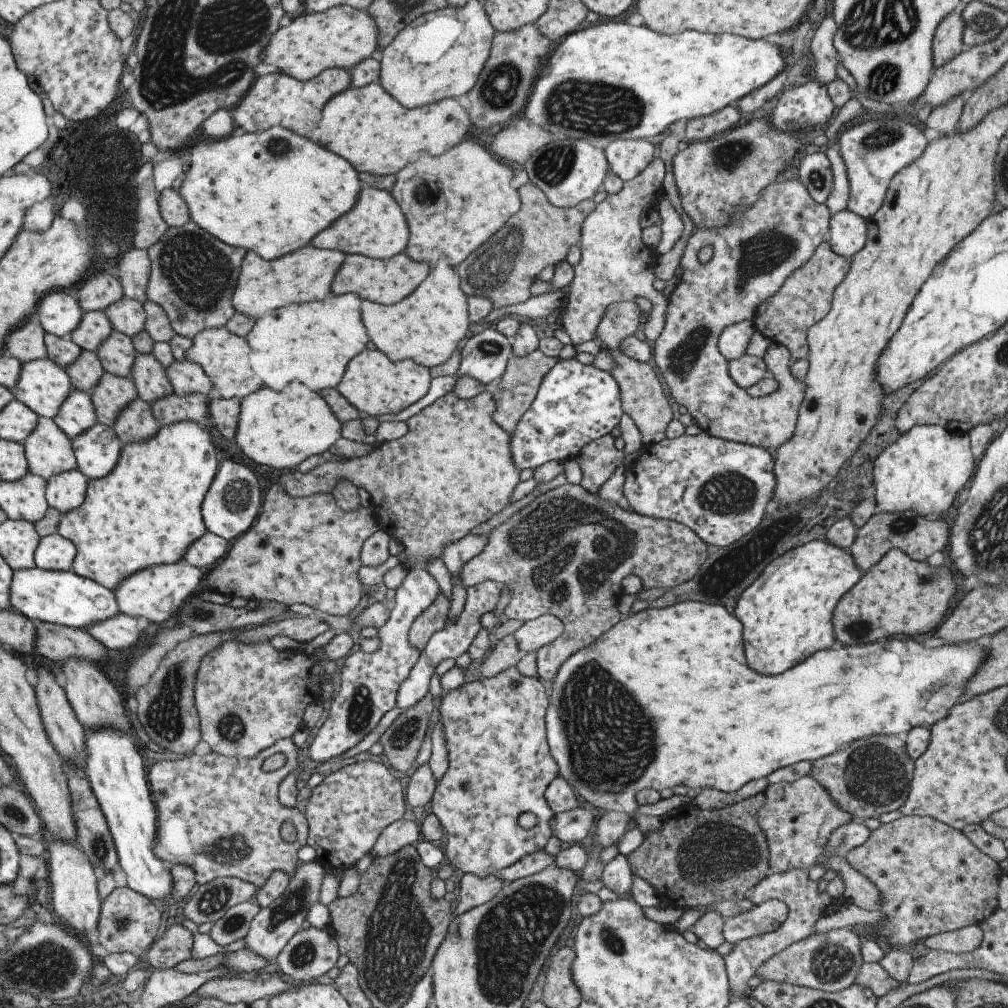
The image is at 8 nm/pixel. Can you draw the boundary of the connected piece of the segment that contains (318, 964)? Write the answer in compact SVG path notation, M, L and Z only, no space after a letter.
M301 929L285 943L274 958L276 969L299 984L308 984L334 966L338 946L325 930Z

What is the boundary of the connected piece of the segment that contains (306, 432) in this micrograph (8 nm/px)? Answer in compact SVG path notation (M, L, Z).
M291 382L287 392L275 392L267 386L246 394L240 398L238 419L234 432L234 443L237 448L247 456L249 460L269 466L269 468L278 468L279 470L293 470L293 467L309 456L321 454L327 450L331 444L340 437L341 423L335 418L332 412L329 412L327 404L321 400L317 392L308 390L299 382Z

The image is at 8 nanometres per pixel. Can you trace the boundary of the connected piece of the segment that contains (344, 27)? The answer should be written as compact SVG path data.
M339 5L320 13L301 13L290 19L287 26L279 27L267 40L260 60L269 66L275 66L277 72L290 76L298 81L313 78L322 70L339 67L349 72L359 61L375 56L374 48L378 45L374 20L365 11Z

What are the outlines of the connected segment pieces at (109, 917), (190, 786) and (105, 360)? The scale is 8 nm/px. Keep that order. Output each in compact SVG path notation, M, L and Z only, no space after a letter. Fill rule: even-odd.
M129 887L114 888L105 898L100 899L97 917L97 942L108 953L129 953L140 956L150 947L157 936L161 914L151 901Z
M289 738L274 742L251 758L224 757L210 750L202 755L198 752L186 758L160 760L151 764L146 779L157 806L154 855L168 870L175 865L191 868L199 885L217 877L237 877L260 887L272 870L291 875L297 864L297 850L306 844L308 824L296 806L286 807L278 801L278 786L291 770L297 768L297 763L297 748ZM279 752L285 756L283 766L274 771L261 770L263 760ZM284 820L291 822L296 830L292 843L283 842L279 837L279 826Z
M111 329L94 353L103 371L129 378L132 360L137 352L126 334Z

